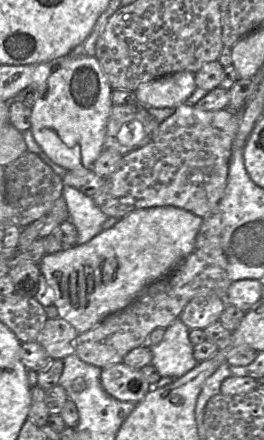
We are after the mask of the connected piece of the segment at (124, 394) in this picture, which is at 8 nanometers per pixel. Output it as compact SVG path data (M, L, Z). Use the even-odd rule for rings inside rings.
M123 362L103 368L100 380L109 395L124 402L138 404L149 392L150 384L141 370Z

